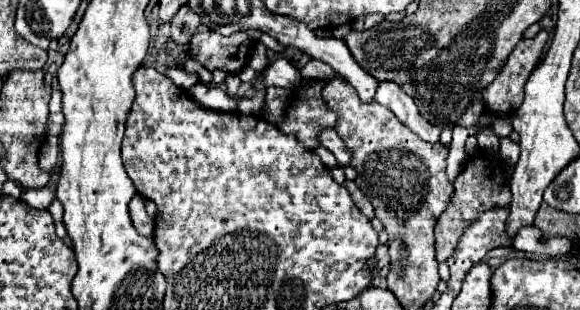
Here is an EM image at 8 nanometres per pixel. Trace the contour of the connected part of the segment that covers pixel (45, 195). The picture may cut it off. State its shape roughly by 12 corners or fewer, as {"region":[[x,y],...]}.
{"region":[[36,188],[22,192],[20,200],[32,208],[48,208],[54,192]]}

